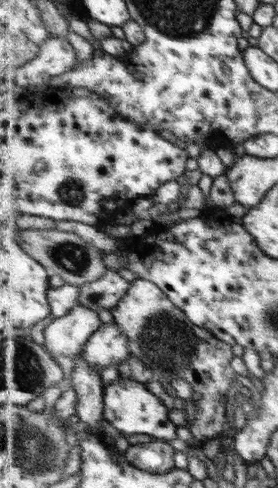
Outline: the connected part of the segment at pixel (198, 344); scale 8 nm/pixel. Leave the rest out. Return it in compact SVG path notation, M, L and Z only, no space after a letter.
M136 279L130 292L112 310L114 321L130 335L132 355L149 365L155 373L154 380L174 381L177 377L187 380L203 398L199 401L201 410L192 425L192 435L202 442L226 431L228 409L226 399L230 390L236 388L236 371L232 368L232 359L236 355L235 346L220 340L208 329L195 325L188 314L180 309L174 301L156 283L146 279Z

